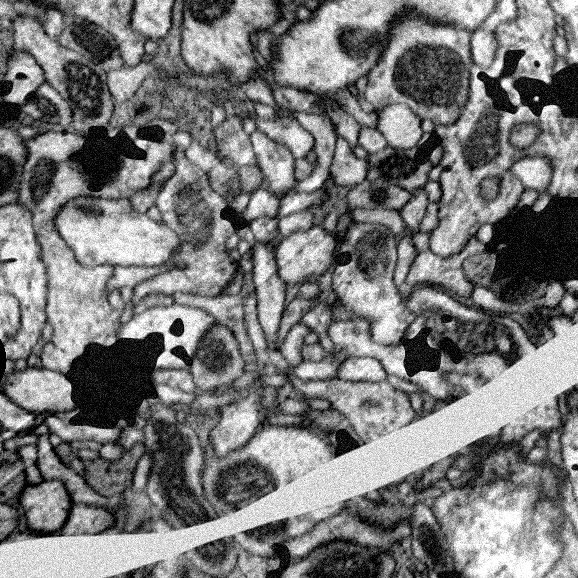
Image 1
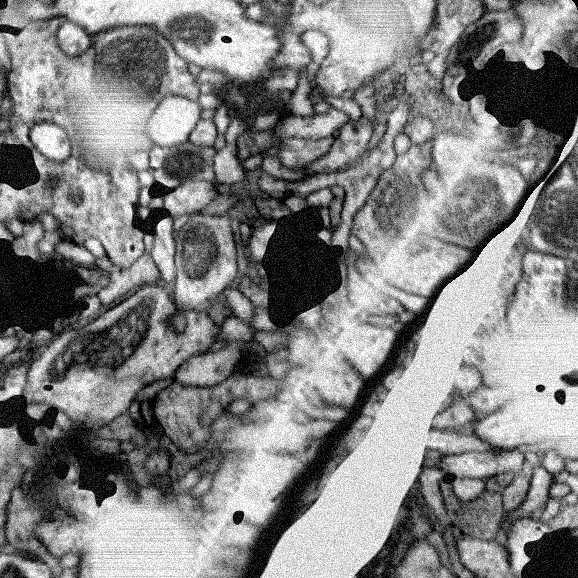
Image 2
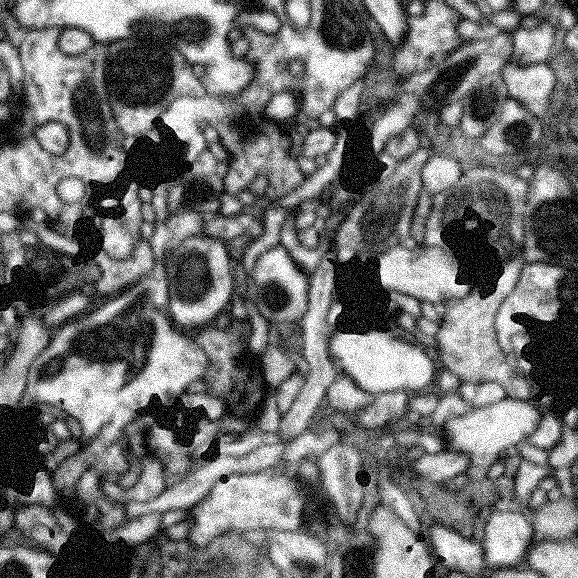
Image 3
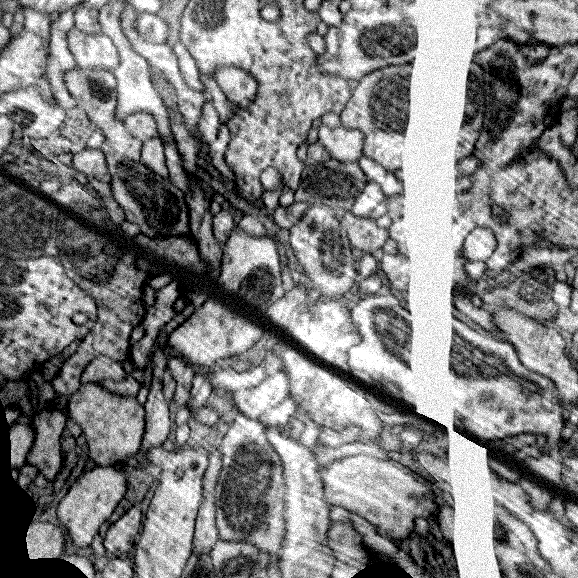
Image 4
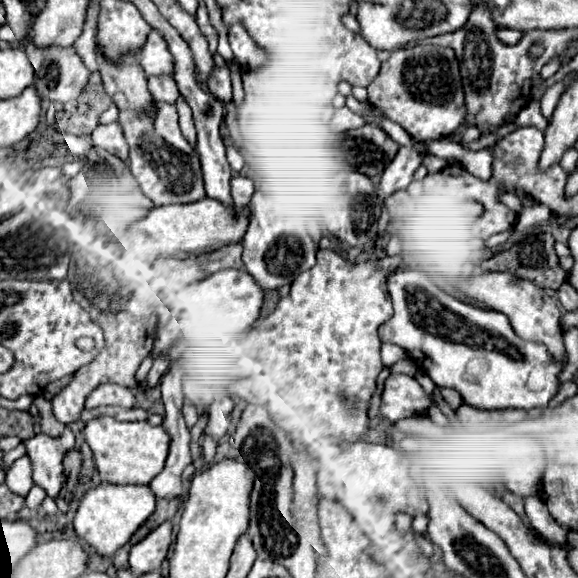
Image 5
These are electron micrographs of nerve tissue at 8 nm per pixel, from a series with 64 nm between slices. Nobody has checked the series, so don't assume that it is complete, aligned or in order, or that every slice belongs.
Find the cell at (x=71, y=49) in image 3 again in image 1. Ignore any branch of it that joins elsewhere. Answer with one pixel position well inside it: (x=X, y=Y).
(x=482, y=47)

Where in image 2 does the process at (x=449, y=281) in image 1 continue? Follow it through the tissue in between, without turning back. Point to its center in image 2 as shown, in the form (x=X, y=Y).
(x=142, y=272)

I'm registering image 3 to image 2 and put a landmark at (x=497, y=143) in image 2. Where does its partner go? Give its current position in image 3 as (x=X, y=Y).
(x=506, y=151)

